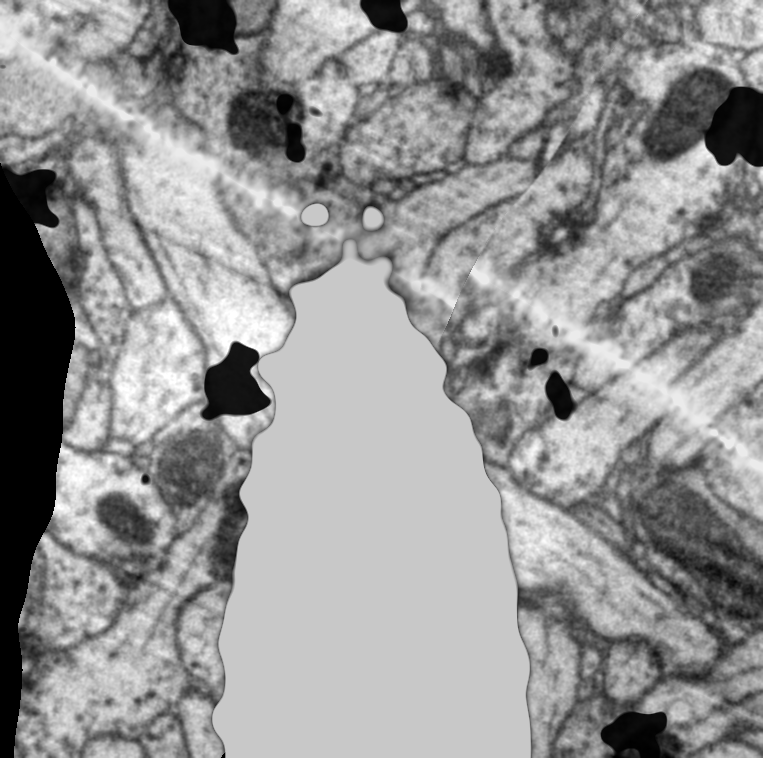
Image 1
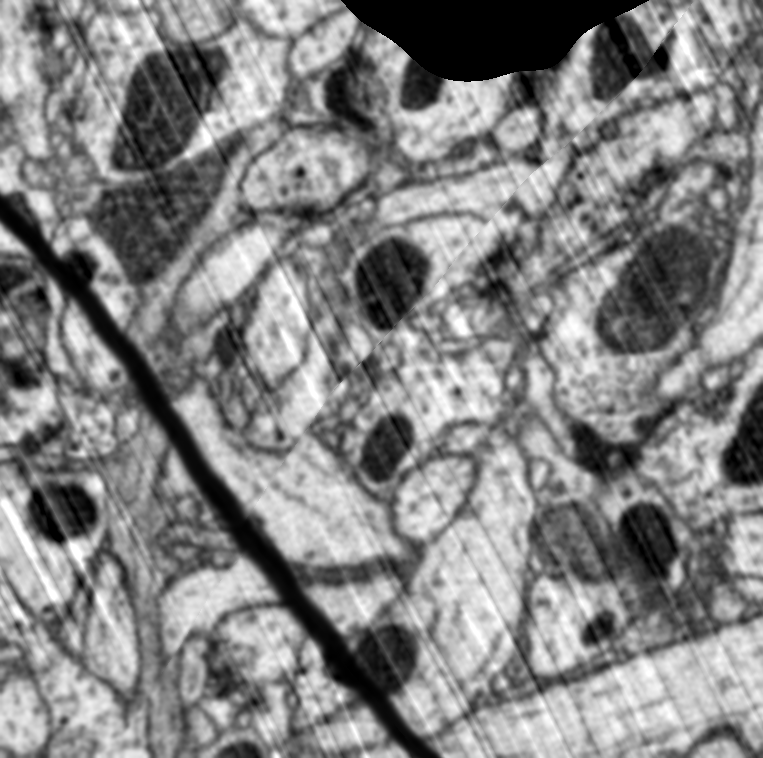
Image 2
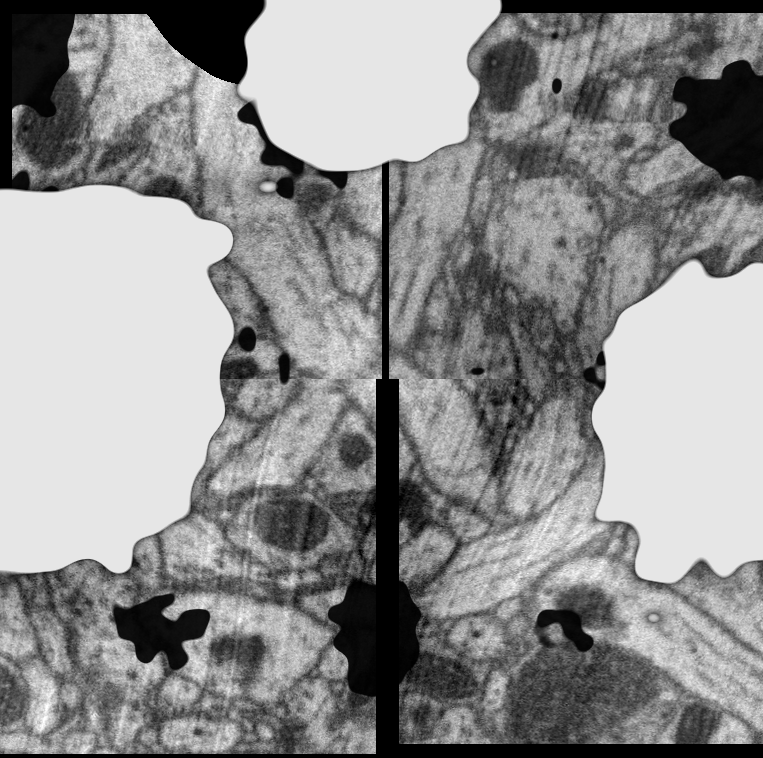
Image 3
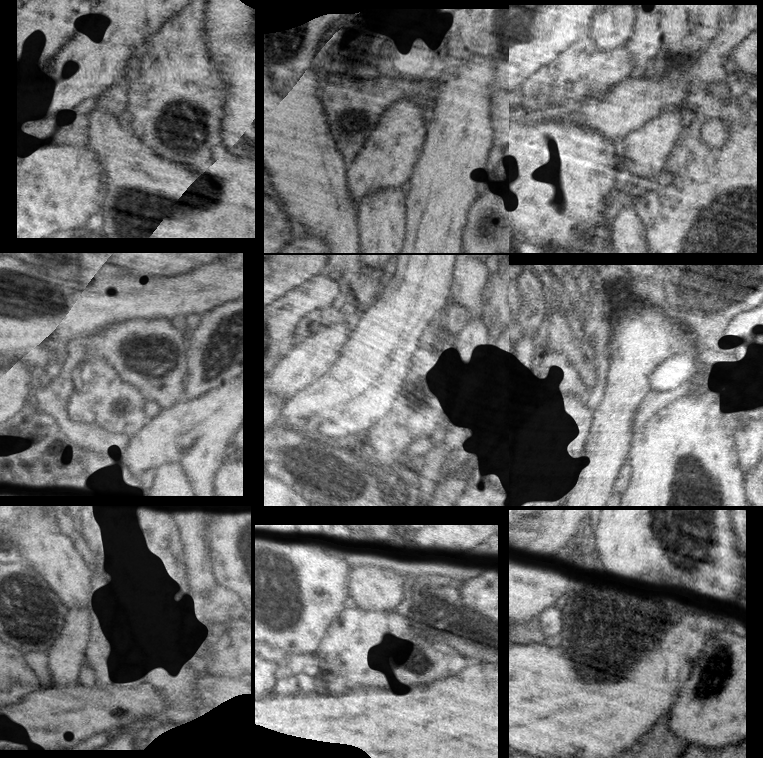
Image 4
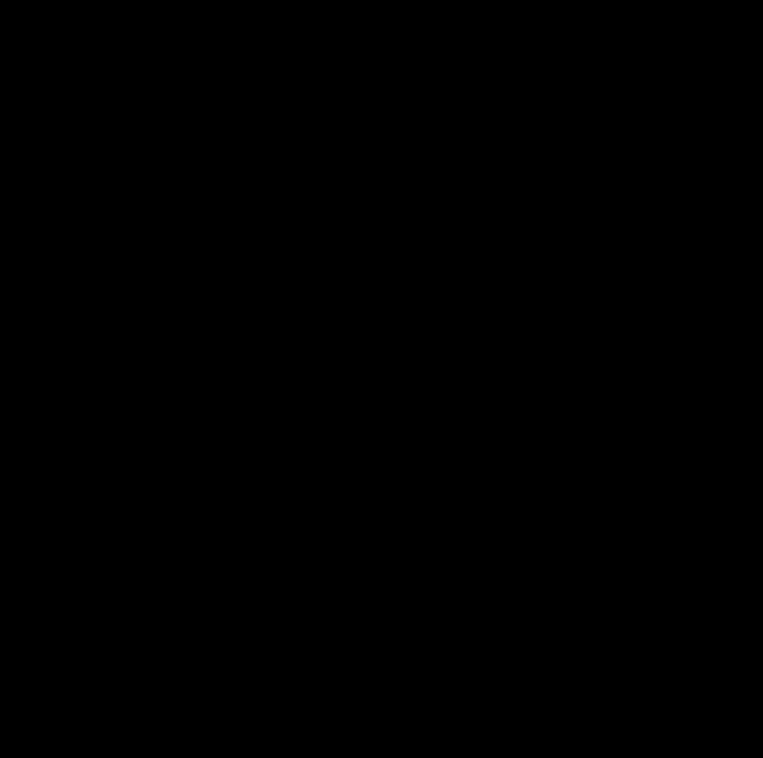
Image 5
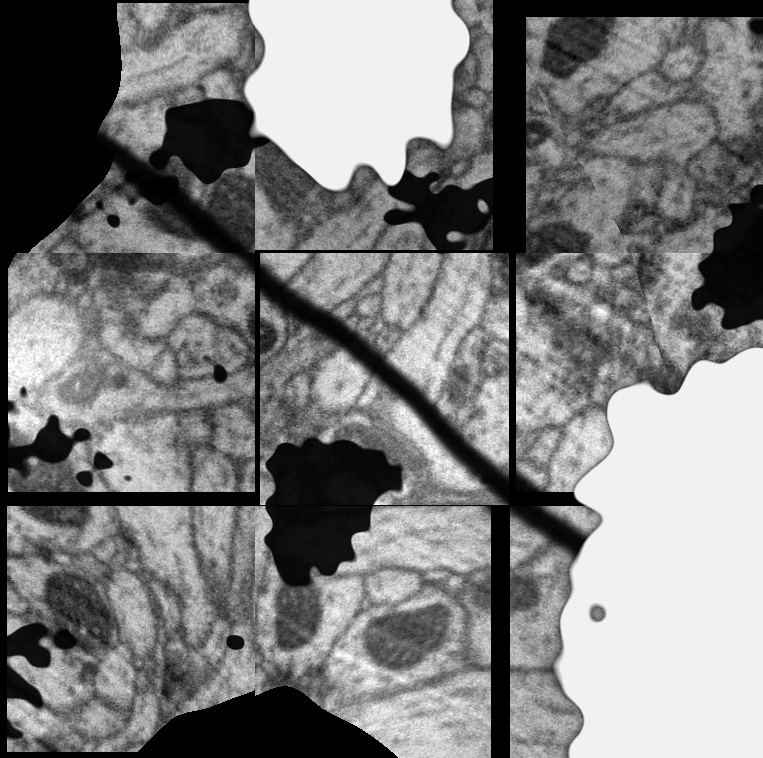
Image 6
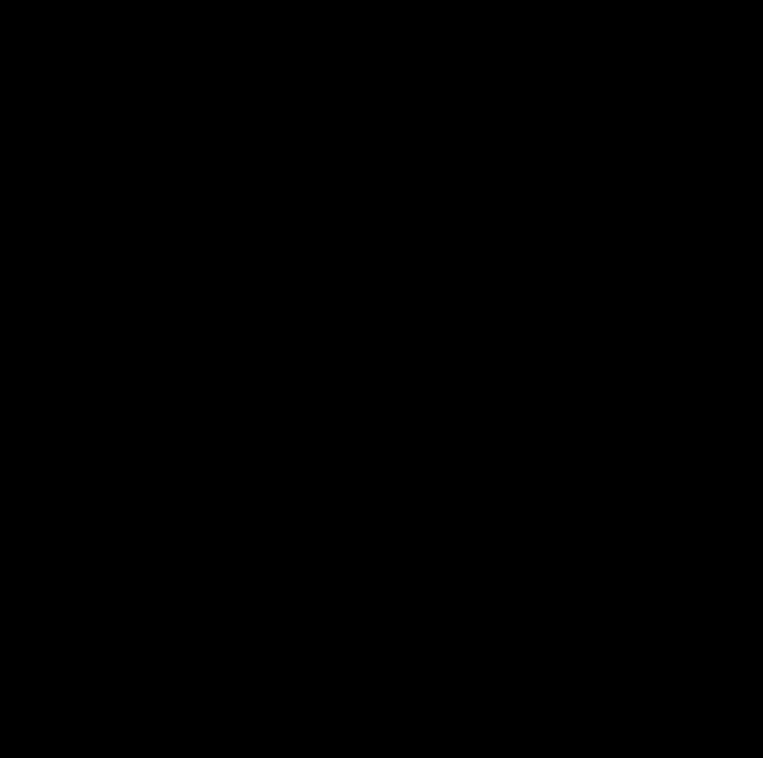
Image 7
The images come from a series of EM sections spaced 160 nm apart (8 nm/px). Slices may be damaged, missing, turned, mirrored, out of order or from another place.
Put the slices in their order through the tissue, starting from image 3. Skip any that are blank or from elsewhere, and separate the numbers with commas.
3, 4, 6, 2, 1

